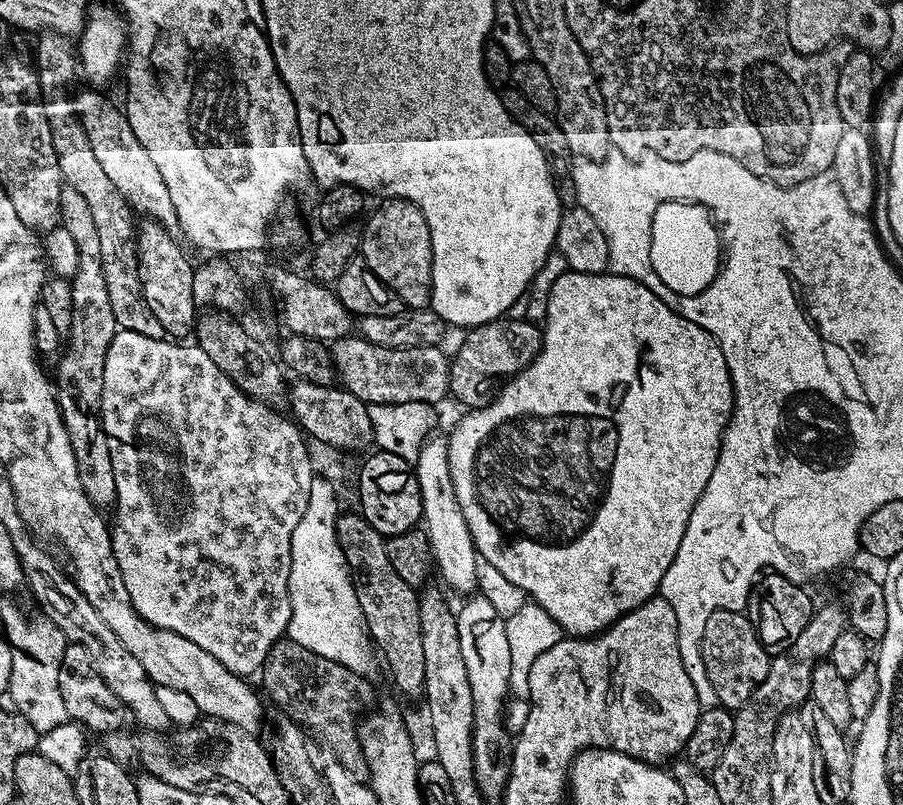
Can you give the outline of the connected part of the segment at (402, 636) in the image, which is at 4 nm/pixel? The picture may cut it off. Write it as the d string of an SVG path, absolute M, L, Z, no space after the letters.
M341 511L336 520L336 533L373 645L378 649L383 663L384 660L388 663L393 682L406 695L419 697L424 690L426 662L422 658L422 622L417 589L398 578L398 570L390 566L390 554L386 554L385 537L380 536L359 511Z

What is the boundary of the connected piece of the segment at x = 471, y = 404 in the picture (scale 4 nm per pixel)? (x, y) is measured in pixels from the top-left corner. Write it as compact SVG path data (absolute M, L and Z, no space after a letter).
M501 318L499 320L491 320L482 326L471 329L467 333L468 336L460 344L460 349L450 356L450 396L451 399L461 400L465 405L465 409L481 408L492 401L492 397L497 395L498 389L505 382L512 379L516 373L521 372L533 358L540 353L540 341L542 332L539 327L536 328L530 321L524 320L508 320L512 318Z

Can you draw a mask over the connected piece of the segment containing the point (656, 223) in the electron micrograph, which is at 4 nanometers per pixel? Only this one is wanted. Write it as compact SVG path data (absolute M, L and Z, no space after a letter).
M685 200L660 203L651 223L650 262L663 284L680 296L693 296L708 288L722 263L722 241L710 211Z

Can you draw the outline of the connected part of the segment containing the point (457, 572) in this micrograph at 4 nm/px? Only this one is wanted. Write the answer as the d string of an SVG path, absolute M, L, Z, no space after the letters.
M433 434L424 441L422 450L414 461L414 471L422 494L422 527L428 533L438 576L445 580L443 583L449 589L452 587L454 591L464 592L463 594L475 593L478 578L475 558L478 553L470 534L470 526L466 526L466 518L462 516L462 506L458 506L458 498L454 494L454 478L450 478L448 441L443 435Z

